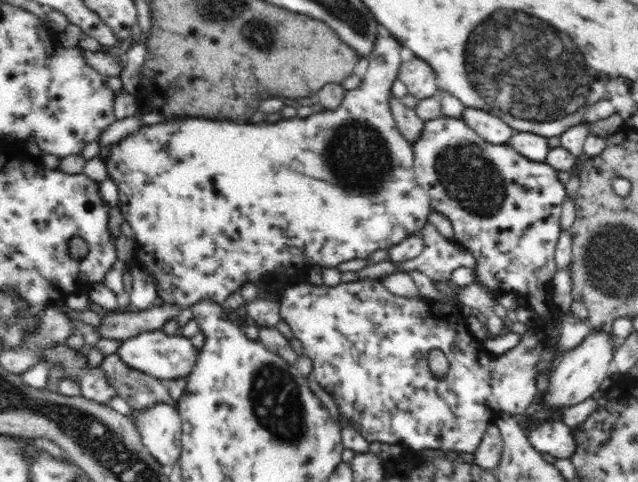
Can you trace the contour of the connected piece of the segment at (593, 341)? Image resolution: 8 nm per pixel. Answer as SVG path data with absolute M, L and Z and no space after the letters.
M594 330L590 336L584 338L584 342L565 352L550 372L549 385L543 394L546 405L544 408L556 412L558 408L572 407L589 400L599 390L604 379L614 374L613 354L620 344L621 340L612 332Z

